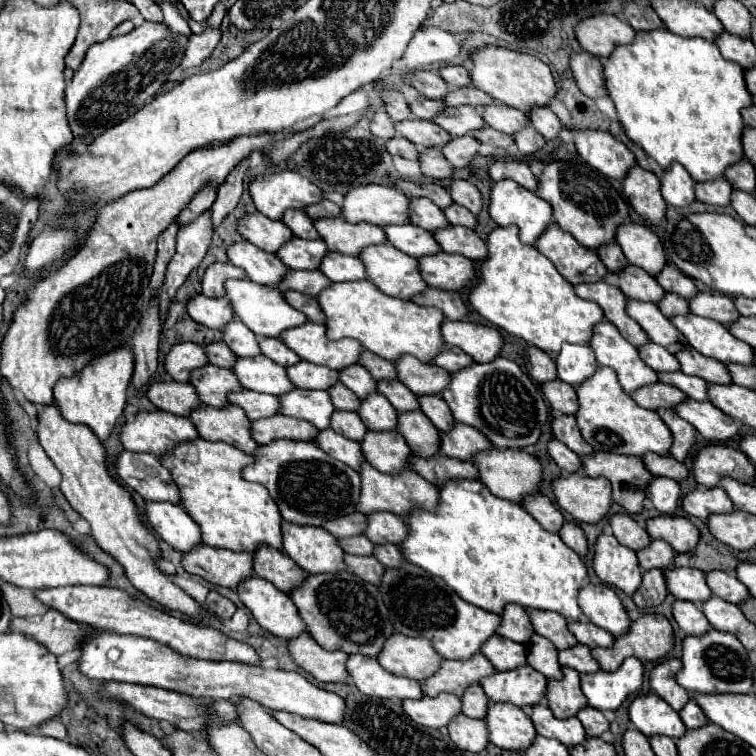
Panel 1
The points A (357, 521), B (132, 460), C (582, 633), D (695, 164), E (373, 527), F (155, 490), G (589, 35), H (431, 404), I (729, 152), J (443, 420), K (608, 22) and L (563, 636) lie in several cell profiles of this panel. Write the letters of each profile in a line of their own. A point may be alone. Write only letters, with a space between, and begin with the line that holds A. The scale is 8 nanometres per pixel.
A
B F
C
D I
E
G K
H J
L

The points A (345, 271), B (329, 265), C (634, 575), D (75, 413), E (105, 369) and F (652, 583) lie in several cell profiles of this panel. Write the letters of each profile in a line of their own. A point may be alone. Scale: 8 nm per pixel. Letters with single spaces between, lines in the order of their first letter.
A B
C
D E
F

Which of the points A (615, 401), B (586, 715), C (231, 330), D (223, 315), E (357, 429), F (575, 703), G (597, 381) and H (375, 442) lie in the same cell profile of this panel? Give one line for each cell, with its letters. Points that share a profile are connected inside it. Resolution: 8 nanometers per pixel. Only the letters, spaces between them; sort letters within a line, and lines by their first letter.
A G
B
C
D
E
F
H

